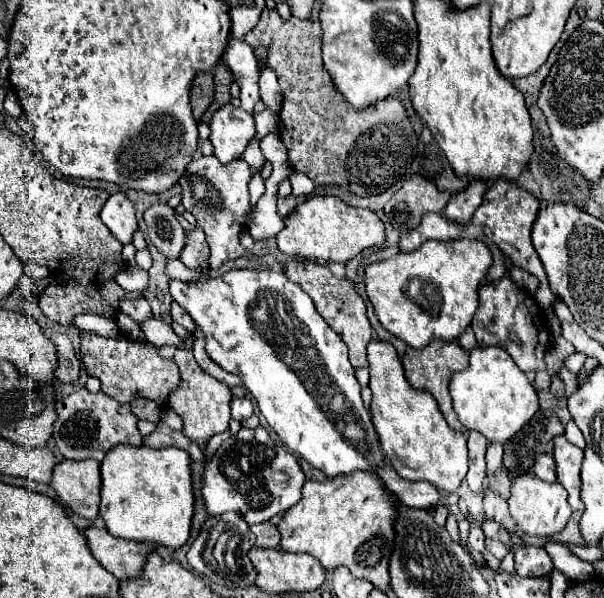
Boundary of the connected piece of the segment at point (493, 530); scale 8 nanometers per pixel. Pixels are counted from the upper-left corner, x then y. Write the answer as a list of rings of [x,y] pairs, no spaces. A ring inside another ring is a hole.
[[[483,521],[483,531],[485,531],[485,537],[493,537],[493,539],[499,539],[499,541],[503,541],[503,543],[507,543],[509,547],[511,547],[511,539],[509,539],[509,533],[507,533],[507,529],[501,525],[501,523],[497,523],[497,521]]]

